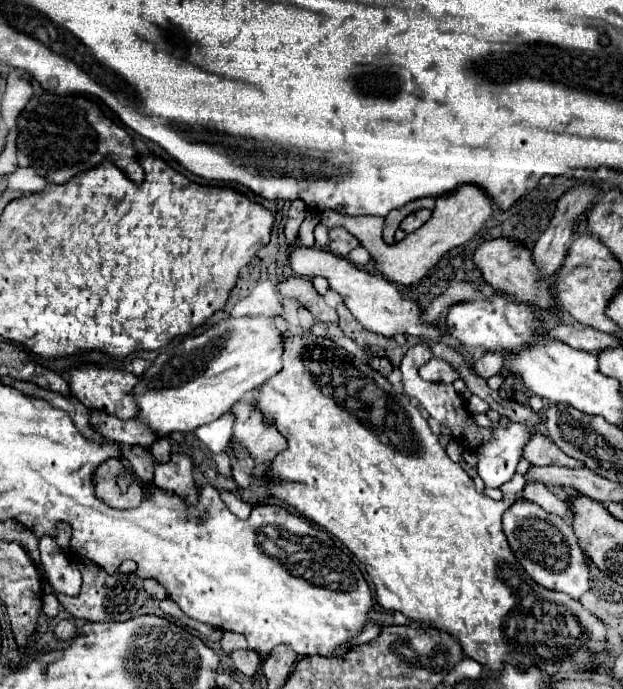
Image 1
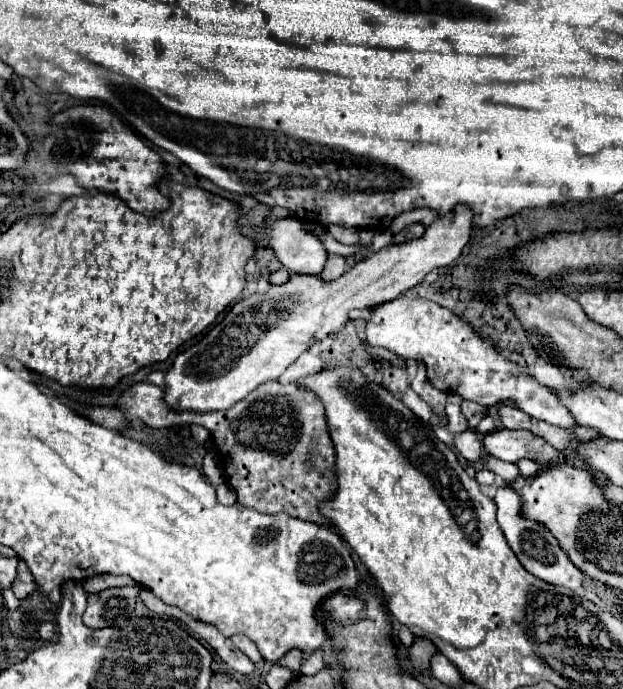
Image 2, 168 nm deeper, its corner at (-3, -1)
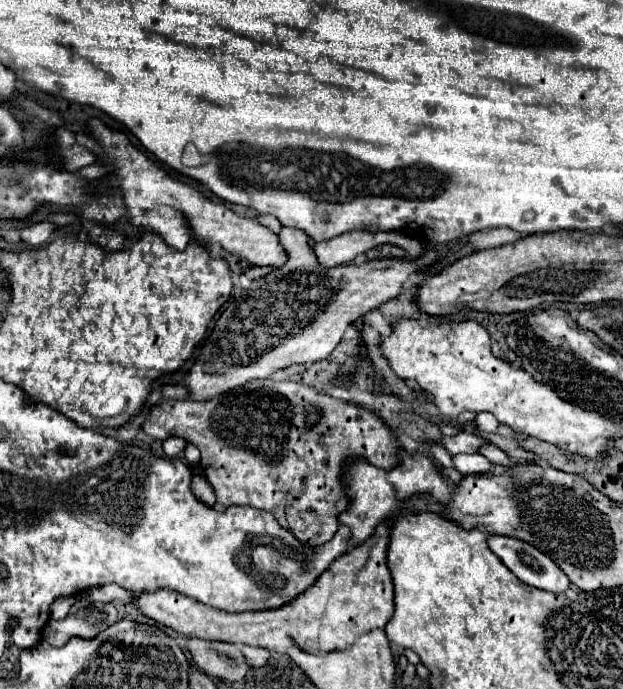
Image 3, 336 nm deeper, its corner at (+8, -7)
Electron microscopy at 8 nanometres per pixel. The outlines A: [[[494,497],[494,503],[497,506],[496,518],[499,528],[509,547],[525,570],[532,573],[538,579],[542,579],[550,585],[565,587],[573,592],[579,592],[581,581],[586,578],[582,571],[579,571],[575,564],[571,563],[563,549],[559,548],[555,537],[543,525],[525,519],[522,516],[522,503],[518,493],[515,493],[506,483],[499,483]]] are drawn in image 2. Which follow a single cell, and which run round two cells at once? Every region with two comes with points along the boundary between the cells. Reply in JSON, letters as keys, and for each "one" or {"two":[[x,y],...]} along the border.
{"A":"one"}

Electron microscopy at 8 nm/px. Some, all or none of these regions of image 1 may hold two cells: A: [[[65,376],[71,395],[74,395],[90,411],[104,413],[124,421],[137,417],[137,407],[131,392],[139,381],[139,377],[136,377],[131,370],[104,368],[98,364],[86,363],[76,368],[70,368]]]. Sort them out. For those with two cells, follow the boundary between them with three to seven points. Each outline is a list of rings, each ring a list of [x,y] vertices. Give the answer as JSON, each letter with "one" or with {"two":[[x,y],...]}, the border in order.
{"A":"one"}

